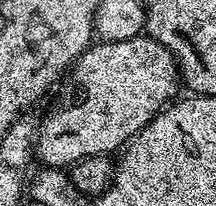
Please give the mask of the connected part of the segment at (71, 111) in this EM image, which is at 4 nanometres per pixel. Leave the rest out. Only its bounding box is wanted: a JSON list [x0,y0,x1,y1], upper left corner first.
[34,35,178,167]

